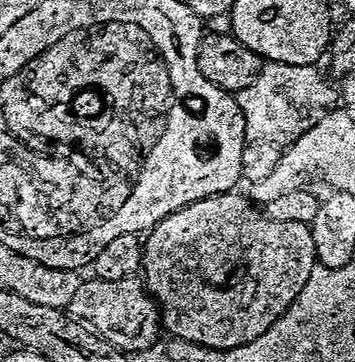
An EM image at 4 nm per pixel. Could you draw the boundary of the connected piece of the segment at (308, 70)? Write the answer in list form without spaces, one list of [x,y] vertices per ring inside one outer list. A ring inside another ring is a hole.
[[[262,63],[259,78],[255,78],[251,86],[235,93],[243,114],[246,141],[271,142],[278,146],[290,144],[295,142],[295,138],[307,134],[319,118],[334,111],[339,100],[338,89],[329,86],[319,69],[317,64]]]

